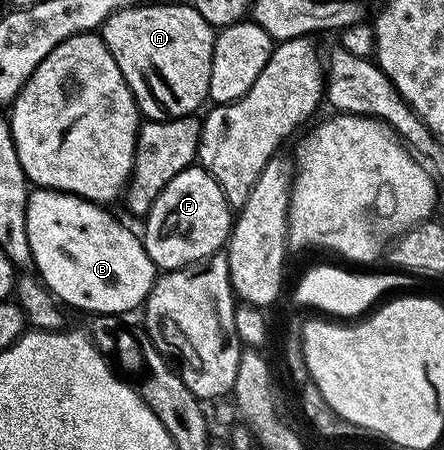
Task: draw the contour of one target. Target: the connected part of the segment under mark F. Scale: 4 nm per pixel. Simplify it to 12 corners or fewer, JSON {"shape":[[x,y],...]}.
{"shape":[[190,166],[144,217],[158,269],[222,251],[233,229],[219,182]]}

